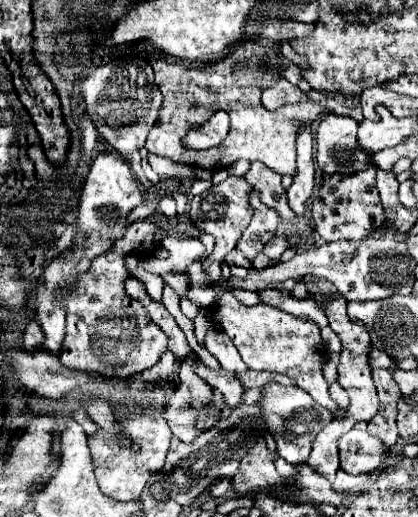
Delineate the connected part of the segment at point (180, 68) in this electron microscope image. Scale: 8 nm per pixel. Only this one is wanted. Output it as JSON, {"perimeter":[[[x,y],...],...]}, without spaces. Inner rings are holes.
{"perimeter":[[[291,19],[257,21],[251,37],[247,37],[225,59],[209,67],[185,67],[179,63],[157,61],[153,65],[153,71],[155,71],[155,85],[163,95],[163,103],[159,109],[159,119],[149,131],[149,137],[145,143],[147,151],[167,157],[171,161],[181,161],[209,171],[227,169],[235,161],[247,159],[247,161],[261,161],[279,175],[293,175],[297,127],[291,123],[291,119],[313,121],[321,113],[321,109],[315,103],[297,103],[297,105],[285,107],[283,111],[271,113],[261,103],[261,91],[271,85],[271,79],[279,75],[275,67],[277,61],[273,57],[275,47],[279,49],[281,41],[301,39],[309,31],[311,31],[309,23],[299,23]],[[217,109],[223,109],[231,117],[231,129],[225,141],[205,151],[183,149],[181,139],[187,133],[187,129],[207,123]]]}

